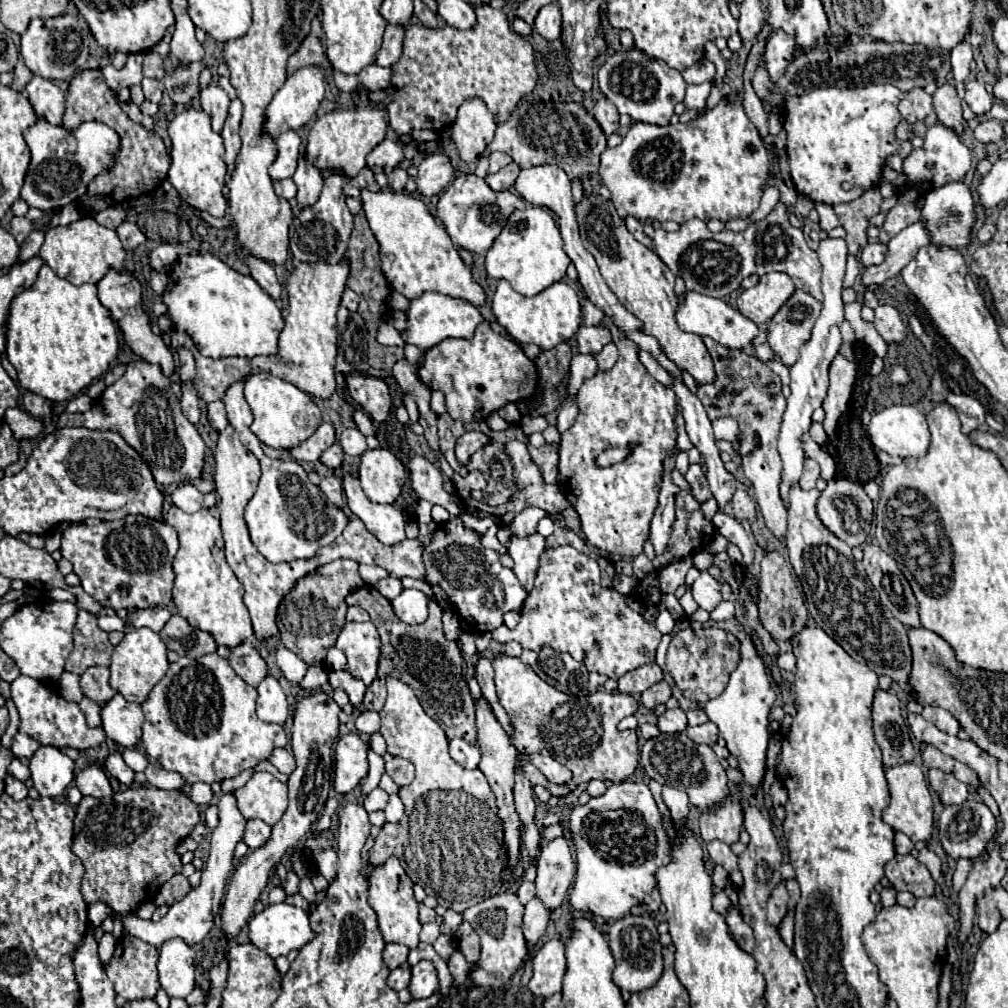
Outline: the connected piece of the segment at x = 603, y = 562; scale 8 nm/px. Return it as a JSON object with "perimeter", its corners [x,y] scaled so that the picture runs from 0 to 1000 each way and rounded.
{"perimeter":[[[591,552],[591,558],[595,560],[595,565],[597,565],[597,581],[599,583],[605,583],[605,577],[607,577],[607,573],[611,569],[609,562],[601,554],[593,554],[593,552]]]}

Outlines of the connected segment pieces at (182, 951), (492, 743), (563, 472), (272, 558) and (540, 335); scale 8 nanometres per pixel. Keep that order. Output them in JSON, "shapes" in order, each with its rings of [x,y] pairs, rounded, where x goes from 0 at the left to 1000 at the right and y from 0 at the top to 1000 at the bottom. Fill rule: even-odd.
{"shapes":[[[[171,931],[161,937],[157,952],[159,978],[165,982],[167,990],[185,990],[192,974],[192,942],[181,933]]],[[[476,694],[472,698],[472,720],[474,720],[474,740],[478,744],[478,756],[476,756],[476,764],[480,766],[480,770],[486,776],[488,786],[492,788],[492,796],[494,796],[494,810],[500,815],[500,833],[504,839],[504,849],[506,849],[506,861],[512,857],[512,849],[514,849],[514,841],[516,841],[516,812],[510,804],[510,794],[508,794],[508,778],[510,778],[510,760],[512,760],[512,742],[508,740],[508,736],[504,734],[502,726],[498,724],[498,720],[494,718],[492,710],[488,708],[486,700]]],[[[617,335],[611,339],[613,343],[613,359],[607,367],[591,371],[589,375],[581,377],[573,389],[573,415],[571,421],[558,431],[556,437],[556,472],[554,482],[569,506],[575,510],[577,528],[581,536],[601,548],[615,550],[615,552],[633,552],[637,550],[637,540],[643,534],[645,516],[649,504],[653,502],[653,486],[657,478],[657,456],[661,446],[671,444],[671,391],[667,385],[657,383],[651,379],[637,359],[633,357],[633,343]],[[623,438],[631,438],[631,446],[619,456],[619,460],[609,460],[605,464],[593,466],[589,462],[589,454],[601,446],[603,442],[617,442]]],[[[234,379],[226,385],[220,395],[226,409],[226,419],[236,427],[238,438],[258,456],[260,472],[256,478],[256,486],[244,502],[242,516],[248,526],[248,534],[256,548],[266,558],[292,558],[302,554],[312,554],[313,548],[325,540],[329,540],[345,520],[345,512],[339,504],[327,500],[315,482],[308,480],[302,464],[294,456],[270,456],[262,452],[258,444],[258,437],[248,427],[250,407],[240,391],[242,379]]],[[[496,278],[488,298],[488,310],[512,339],[532,341],[538,347],[548,347],[548,343],[563,339],[565,335],[569,335],[569,331],[575,327],[577,321],[577,308],[573,294],[560,280],[552,280],[544,284],[540,290],[532,292],[530,296],[522,296],[512,288],[508,288],[508,284],[502,278]]]]}

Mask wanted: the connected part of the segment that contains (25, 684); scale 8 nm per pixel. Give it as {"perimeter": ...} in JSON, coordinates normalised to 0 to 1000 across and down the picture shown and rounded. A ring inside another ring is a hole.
{"perimeter":[[[18,671],[12,679],[12,694],[20,706],[20,728],[28,728],[30,732],[38,734],[44,740],[56,740],[56,742],[75,742],[75,744],[87,744],[95,742],[101,736],[105,736],[105,728],[101,720],[87,720],[83,706],[75,696],[63,694],[52,681],[28,673],[28,671]]]}

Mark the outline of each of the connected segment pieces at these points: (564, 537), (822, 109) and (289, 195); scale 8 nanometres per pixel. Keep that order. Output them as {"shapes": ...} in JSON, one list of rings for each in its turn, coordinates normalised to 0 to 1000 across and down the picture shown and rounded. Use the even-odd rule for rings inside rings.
{"shapes":[[[[546,510],[546,514],[548,514],[552,526],[550,526],[548,532],[542,534],[542,544],[567,542],[567,544],[571,544],[571,546],[575,546],[575,548],[579,548],[579,550],[585,552],[585,544],[581,542],[581,538],[579,538],[571,528],[567,528],[567,526],[562,522],[558,510]]],[[[883,83],[847,89],[819,87],[798,95],[780,95],[776,113],[790,188],[808,200],[827,204],[849,198],[865,187],[873,177],[879,155],[891,151],[887,127],[895,119],[889,109],[895,95],[897,91]],[[835,181],[843,181],[845,188],[839,190]]],[[[290,177],[272,181],[272,187],[274,187],[274,192],[280,194],[280,196],[284,196],[284,198],[290,198],[294,194],[294,183],[292,183]]]]}

